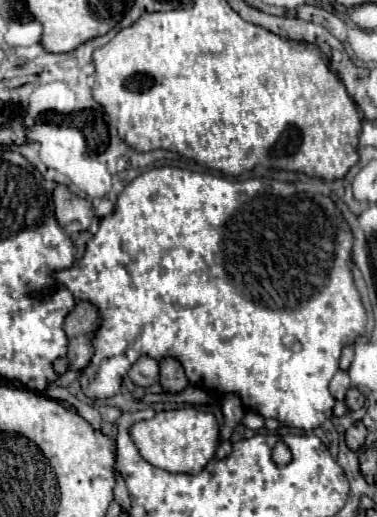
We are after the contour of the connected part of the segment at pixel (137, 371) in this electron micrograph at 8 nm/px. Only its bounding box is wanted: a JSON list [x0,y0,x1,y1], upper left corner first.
[129,357,159,387]

